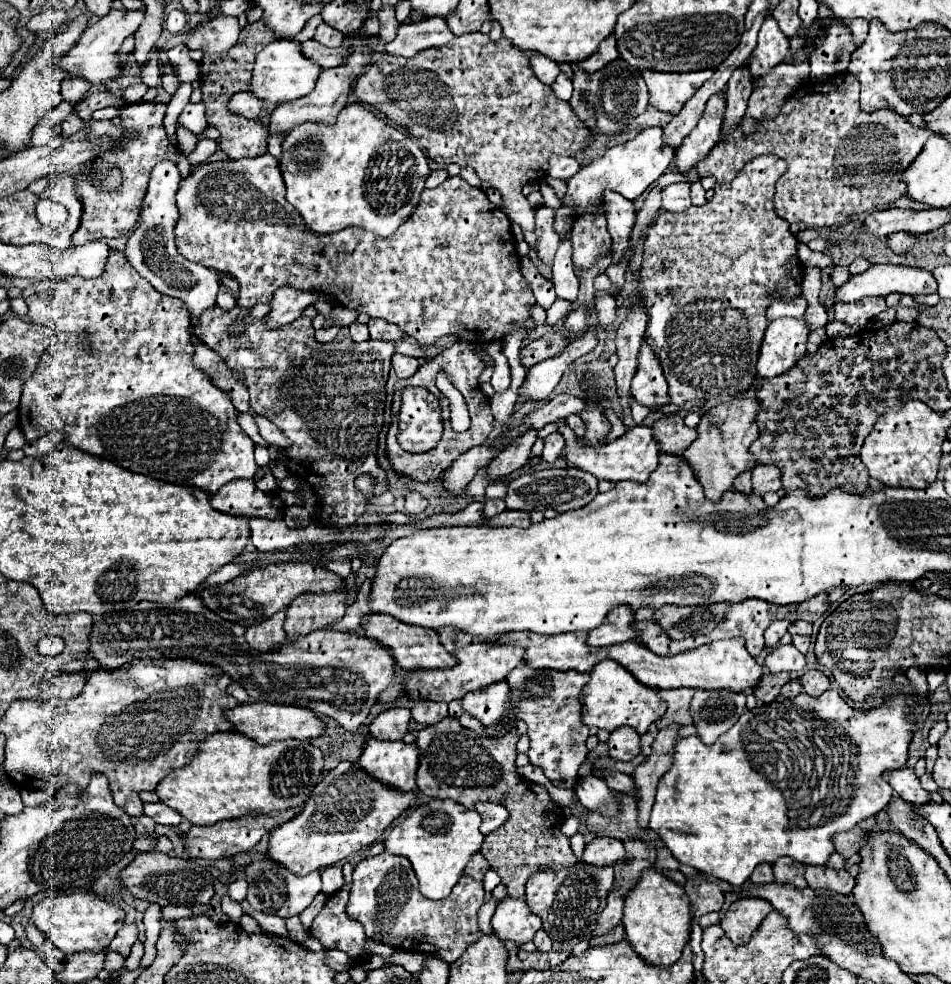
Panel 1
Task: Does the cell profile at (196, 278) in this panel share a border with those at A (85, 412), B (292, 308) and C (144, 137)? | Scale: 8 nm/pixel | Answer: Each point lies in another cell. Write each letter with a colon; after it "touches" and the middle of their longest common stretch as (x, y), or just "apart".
A: touches (158, 290)
B: apart
C: touches (148, 182)

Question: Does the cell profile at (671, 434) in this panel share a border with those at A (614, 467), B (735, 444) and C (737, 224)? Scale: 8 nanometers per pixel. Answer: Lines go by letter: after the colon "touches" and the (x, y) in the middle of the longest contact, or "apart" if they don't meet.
A: touches (655, 440)
B: touches (691, 443)
C: touches (671, 413)

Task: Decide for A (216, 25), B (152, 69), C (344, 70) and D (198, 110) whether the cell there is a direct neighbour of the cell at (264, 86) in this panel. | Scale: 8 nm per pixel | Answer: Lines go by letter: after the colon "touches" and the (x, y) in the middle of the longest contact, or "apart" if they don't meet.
A: apart
B: apart
C: touches (306, 94)
D: apart

